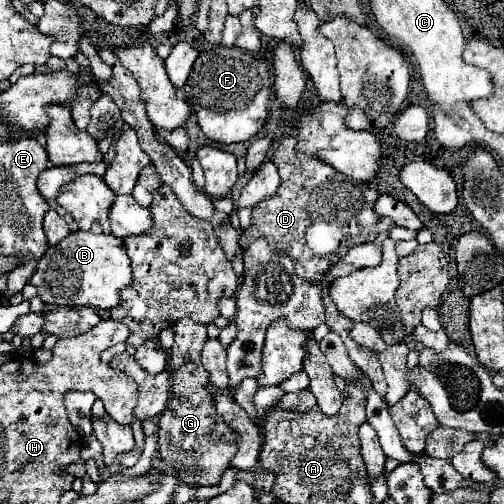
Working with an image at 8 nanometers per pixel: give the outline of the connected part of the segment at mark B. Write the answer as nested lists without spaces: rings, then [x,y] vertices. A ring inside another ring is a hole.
[[[94,223],[90,231],[70,233],[64,241],[50,247],[38,261],[36,271],[30,279],[30,283],[38,287],[38,297],[46,305],[94,307],[94,309],[118,307],[118,291],[130,285],[130,281],[132,281],[130,259],[126,257],[120,239],[102,233],[98,223]]]

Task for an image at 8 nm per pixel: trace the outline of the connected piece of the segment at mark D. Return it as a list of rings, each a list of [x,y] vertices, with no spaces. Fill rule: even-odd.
[[[294,137],[282,139],[270,161],[278,167],[280,187],[274,197],[266,199],[252,211],[252,227],[258,237],[242,237],[242,249],[244,241],[264,237],[272,249],[294,261],[298,277],[314,281],[336,265],[352,245],[372,243],[380,233],[394,227],[388,217],[380,217],[374,211],[374,203],[380,195],[378,189],[342,177],[342,173],[314,157],[296,153]]]

